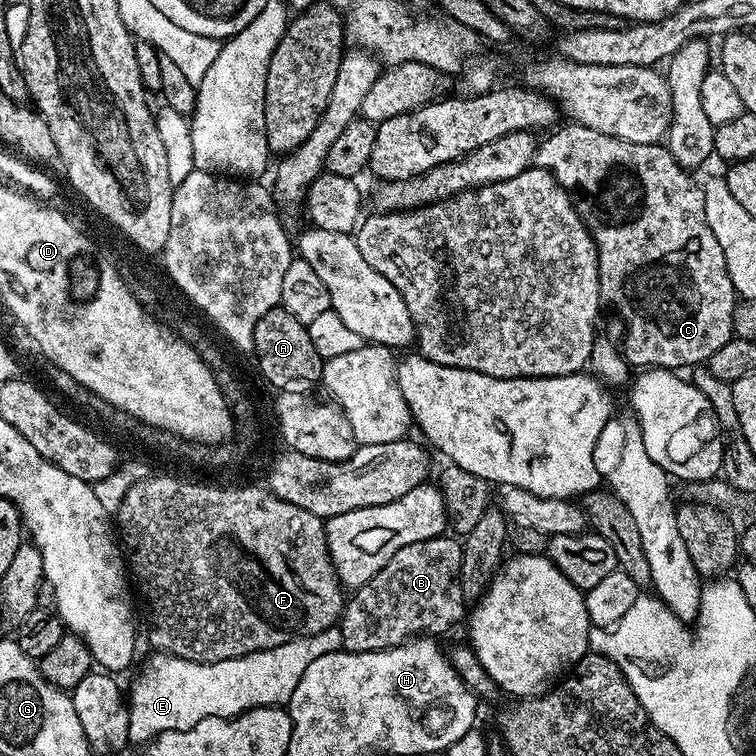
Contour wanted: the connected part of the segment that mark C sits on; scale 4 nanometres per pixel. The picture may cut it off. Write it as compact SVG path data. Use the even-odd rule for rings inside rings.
M571 122L565 123L565 128L557 127L555 130L549 131L545 140L541 139L536 148L536 158L534 161L535 167L544 168L550 172L557 180L557 182L567 190L573 190L577 188L580 191L580 196L584 201L579 201L578 211L584 221L584 227L588 229L589 234L592 236L592 241L596 244L596 253L598 254L598 282L600 283L600 298L605 305L608 304L617 312L618 315L624 319L624 344L622 340L622 351L624 353L625 360L629 365L640 367L640 370L649 368L666 368L669 370L685 370L691 369L693 366L703 365L714 354L714 350L722 350L722 346L726 346L726 342L730 342L734 339L734 333L732 327L734 326L734 314L736 313L736 306L738 303L738 297L736 294L736 287L734 282L730 278L730 274L726 270L726 258L722 254L722 246L718 246L718 238L714 238L714 230L710 230L710 226L706 222L706 202L704 201L704 189L699 183L695 184L692 181L693 173L689 169L684 168L678 163L674 157L668 152L667 147L663 143L658 144L635 144L634 142L626 142L625 140L619 140L618 138L610 138L606 134L598 134L598 130L590 130L586 126L581 124L574 124Z

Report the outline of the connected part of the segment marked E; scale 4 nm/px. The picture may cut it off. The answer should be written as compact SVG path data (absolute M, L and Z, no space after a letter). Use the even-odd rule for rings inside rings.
M333 626L313 636L291 640L282 646L274 646L270 650L251 652L245 656L213 664L199 664L186 658L168 656L165 652L156 652L145 662L140 677L132 684L132 696L130 692L126 700L130 722L129 741L133 745L144 746L164 732L190 730L190 726L198 726L198 722L205 720L210 715L210 710L218 710L219 715L229 717L237 716L240 712L249 712L252 708L287 705L294 694L294 686L298 686L302 674L306 674L306 670L310 667L310 662L314 662L314 658L322 658L322 654L341 651L341 642L342 634L339 627Z

